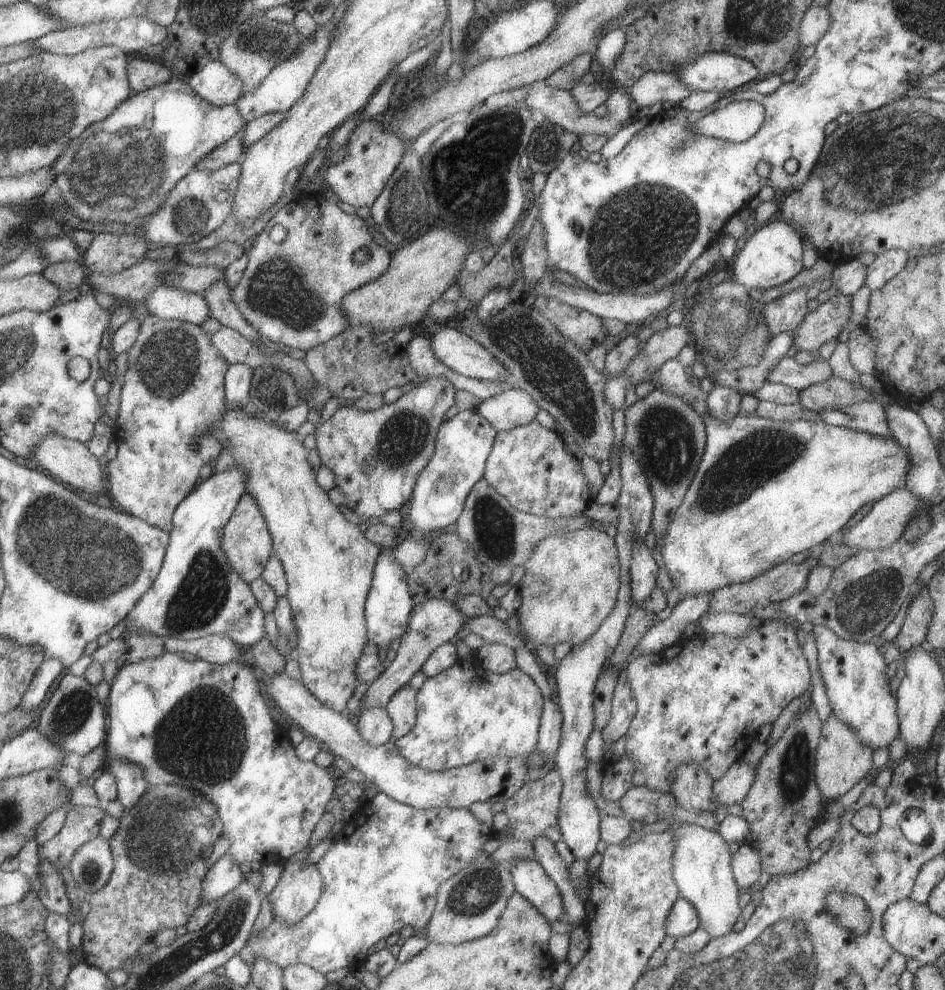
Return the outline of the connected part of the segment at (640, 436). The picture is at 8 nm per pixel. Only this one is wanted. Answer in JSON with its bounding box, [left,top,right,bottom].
[621,389,706,541]

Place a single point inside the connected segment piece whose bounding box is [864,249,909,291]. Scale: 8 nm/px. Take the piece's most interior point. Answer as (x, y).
(884, 266)

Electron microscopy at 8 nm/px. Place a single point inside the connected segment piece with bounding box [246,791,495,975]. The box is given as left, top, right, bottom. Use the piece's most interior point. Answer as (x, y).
(380, 873)

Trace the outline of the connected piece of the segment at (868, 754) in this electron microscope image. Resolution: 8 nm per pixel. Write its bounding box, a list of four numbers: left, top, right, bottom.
[814,713,872,801]

